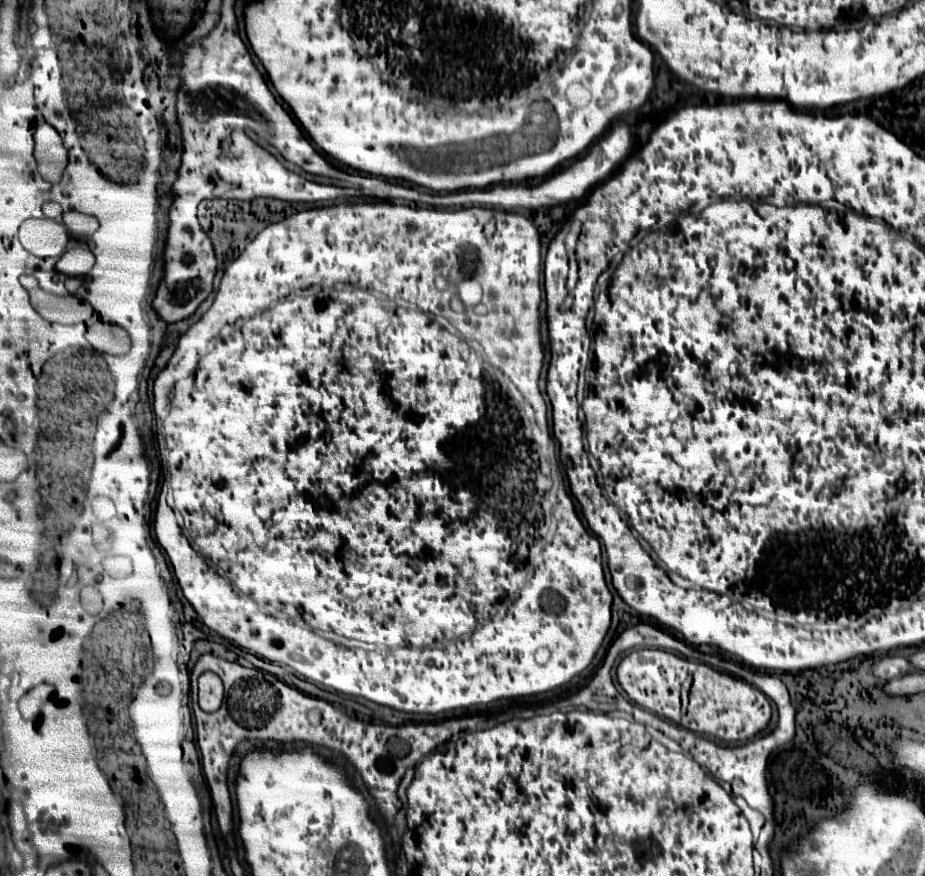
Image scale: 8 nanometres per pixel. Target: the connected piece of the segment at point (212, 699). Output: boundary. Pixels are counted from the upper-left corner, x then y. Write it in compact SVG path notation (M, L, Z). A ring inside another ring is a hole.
M202 672L198 678L198 704L204 712L216 712L224 700L222 680L214 672Z

